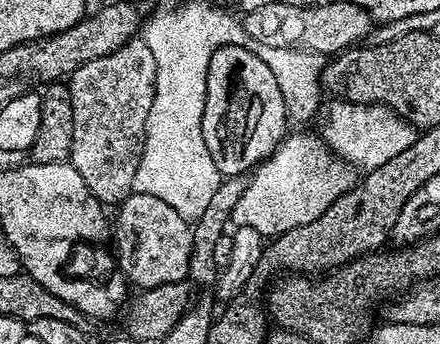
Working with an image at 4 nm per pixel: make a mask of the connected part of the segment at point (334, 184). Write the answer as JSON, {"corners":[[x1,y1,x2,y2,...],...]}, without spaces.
{"corners":[[297,129,294,135,293,132,286,134,280,147,252,172,239,201,235,201,232,218,234,224,253,226,262,237,278,236,299,225,315,221,315,217,322,215,339,196,353,186,354,168,333,152,320,134,312,135,305,130,309,129]]}

